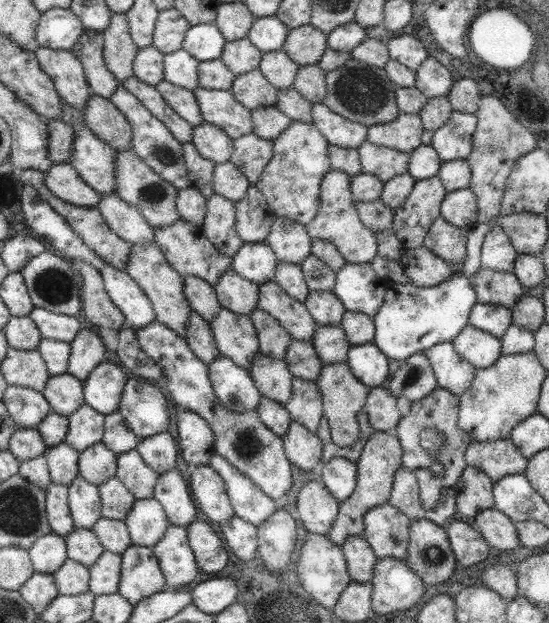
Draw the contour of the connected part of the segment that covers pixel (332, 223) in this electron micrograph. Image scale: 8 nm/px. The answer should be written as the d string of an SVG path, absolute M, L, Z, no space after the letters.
M331 169L322 181L322 207L316 217L305 224L308 235L313 239L325 239L332 242L345 257L347 264L371 263L378 258L379 243L377 234L365 227L357 213L357 202L351 191L351 175L345 171Z

